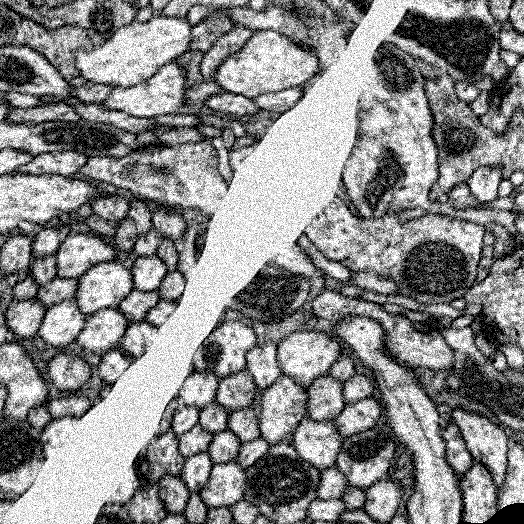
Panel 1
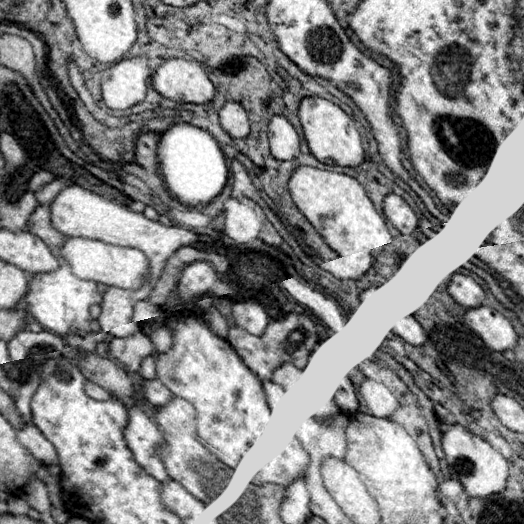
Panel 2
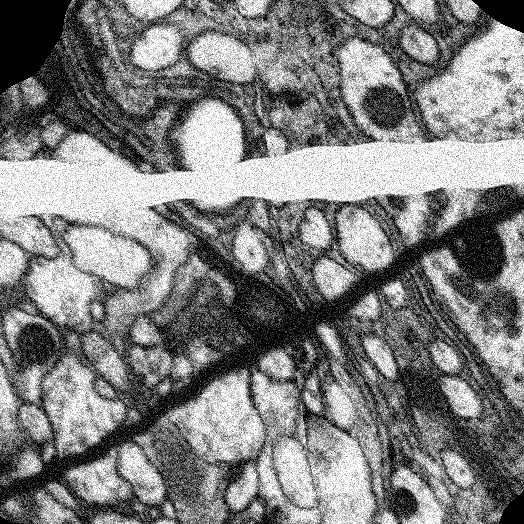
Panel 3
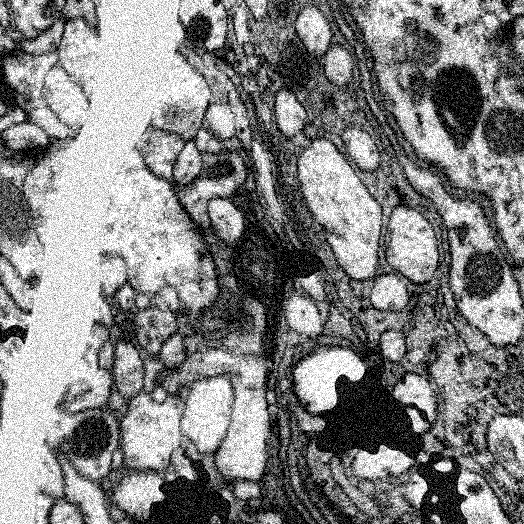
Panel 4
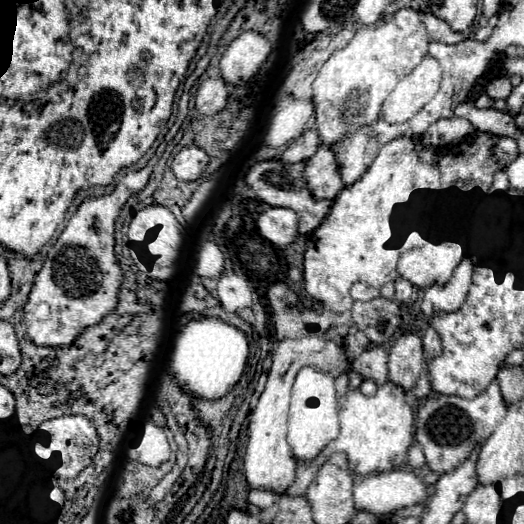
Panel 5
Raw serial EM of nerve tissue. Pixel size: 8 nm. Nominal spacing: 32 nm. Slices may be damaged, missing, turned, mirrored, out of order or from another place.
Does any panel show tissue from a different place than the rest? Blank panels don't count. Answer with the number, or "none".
1

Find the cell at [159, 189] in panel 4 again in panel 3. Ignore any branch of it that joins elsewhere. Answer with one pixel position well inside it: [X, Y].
[209, 402]

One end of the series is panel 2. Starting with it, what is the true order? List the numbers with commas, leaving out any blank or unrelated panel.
2, 3, 4, 5

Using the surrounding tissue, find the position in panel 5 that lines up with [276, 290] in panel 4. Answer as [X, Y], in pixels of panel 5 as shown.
[252, 273]

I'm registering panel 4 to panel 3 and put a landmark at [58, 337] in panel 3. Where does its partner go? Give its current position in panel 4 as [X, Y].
[112, 419]

